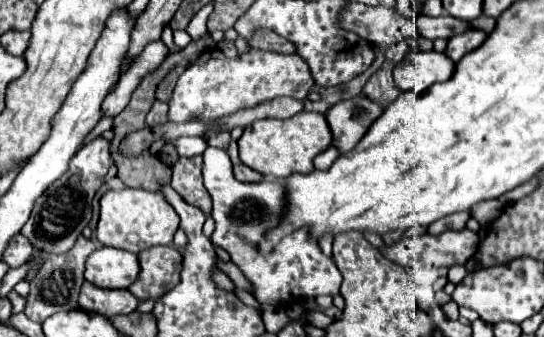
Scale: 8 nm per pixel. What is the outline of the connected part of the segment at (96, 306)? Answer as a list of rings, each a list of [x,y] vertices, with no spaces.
[[[84,281],[78,305],[84,311],[114,317],[120,313],[132,313],[138,307],[138,299],[128,289],[102,289],[90,281]]]

